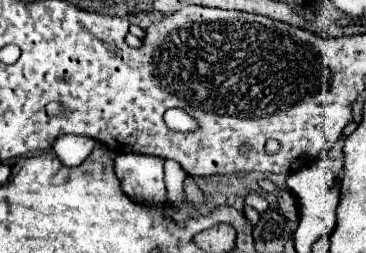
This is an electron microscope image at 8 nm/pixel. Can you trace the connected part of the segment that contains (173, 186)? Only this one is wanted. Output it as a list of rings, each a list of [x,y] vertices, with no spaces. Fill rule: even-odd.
[[[166,161],[164,163],[166,171],[166,189],[168,189],[168,203],[178,205],[184,201],[184,179],[186,173],[176,161]]]

